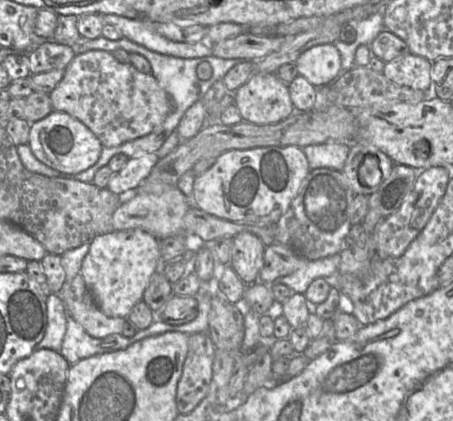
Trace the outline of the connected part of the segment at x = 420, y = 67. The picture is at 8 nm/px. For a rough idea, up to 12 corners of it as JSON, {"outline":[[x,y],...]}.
{"outline":[[409,53],[385,62],[383,75],[425,92],[433,62]]}

